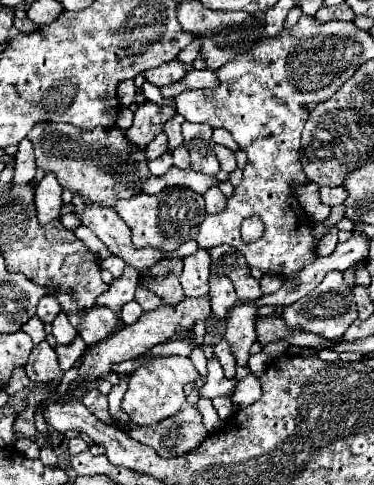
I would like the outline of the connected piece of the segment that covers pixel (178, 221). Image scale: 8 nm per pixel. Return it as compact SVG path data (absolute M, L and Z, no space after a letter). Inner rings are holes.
M167 187L157 195L135 195L131 199L119 199L115 211L131 229L131 241L135 247L159 247L159 251L171 253L185 241L197 237L199 223L205 217L205 201L199 193L187 187Z

